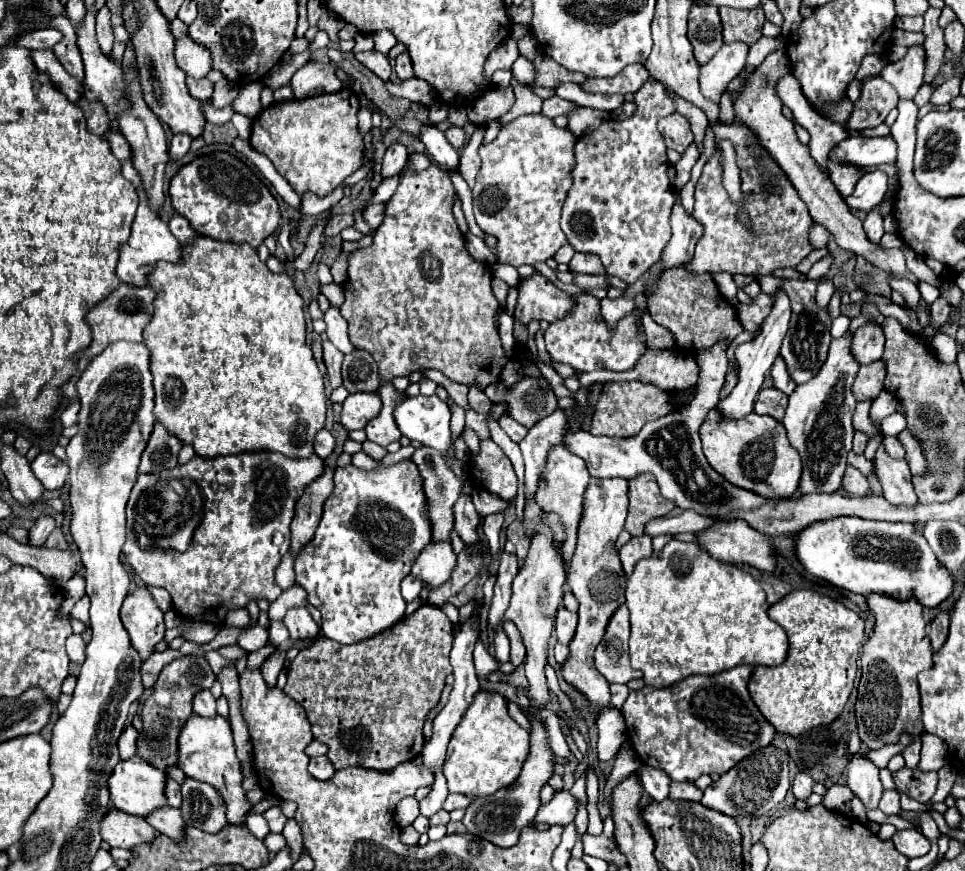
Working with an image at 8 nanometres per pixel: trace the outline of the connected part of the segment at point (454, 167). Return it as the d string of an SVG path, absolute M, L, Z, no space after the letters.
M425 124L421 132L421 142L425 144L431 160L435 160L439 166L447 168L449 172L459 174L459 152L447 144L447 138L443 132L439 132L435 126Z

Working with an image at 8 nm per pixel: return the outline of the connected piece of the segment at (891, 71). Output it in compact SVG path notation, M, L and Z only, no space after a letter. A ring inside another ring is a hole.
M909 46L905 58L887 64L881 70L881 78L889 82L897 92L899 98L913 98L923 82L923 64L925 64L925 50L923 46Z

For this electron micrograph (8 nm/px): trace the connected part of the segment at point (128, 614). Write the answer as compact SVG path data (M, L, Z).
M135 586L127 594L121 608L121 622L141 660L147 660L153 654L155 644L161 642L165 634L163 612L155 604L147 586Z

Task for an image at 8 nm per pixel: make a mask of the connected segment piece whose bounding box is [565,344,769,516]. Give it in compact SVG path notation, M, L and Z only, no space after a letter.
M715 344L713 348L703 350L703 352L699 350L695 354L695 360L699 364L699 380L697 380L697 386L695 386L697 388L695 398L687 406L683 406L683 408L679 408L679 410L675 410L675 412L671 412L671 414L667 414L667 416L663 416L663 418L659 418L655 422L649 422L637 436L631 436L631 438L609 438L609 436L593 436L591 432L583 432L583 430L571 434L567 430L567 434L565 434L565 446L573 454L577 454L579 458L585 460L587 470L589 470L589 474L593 478L633 478L639 472L651 472L657 478L657 484L661 488L661 494L667 500L673 500L679 508L695 510L695 512L699 512L703 516L723 516L723 514L727 514L727 512L731 512L735 508L753 510L753 508L769 502L769 500L765 500L765 498L761 498L761 496L757 496L753 492L747 492L743 488L735 488L733 484L729 484L727 480L723 480L723 476L719 476L709 466L707 458L701 452L699 428L701 428L703 420L707 418L707 412L719 402L719 390L721 390L721 386L725 382L725 374L727 374L727 366L729 366L725 352L727 352L727 346L725 344Z

